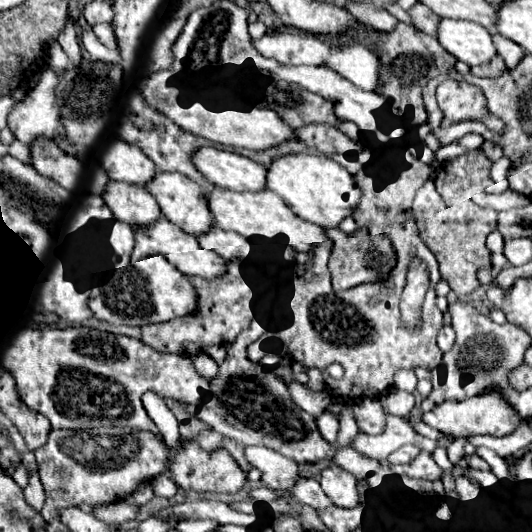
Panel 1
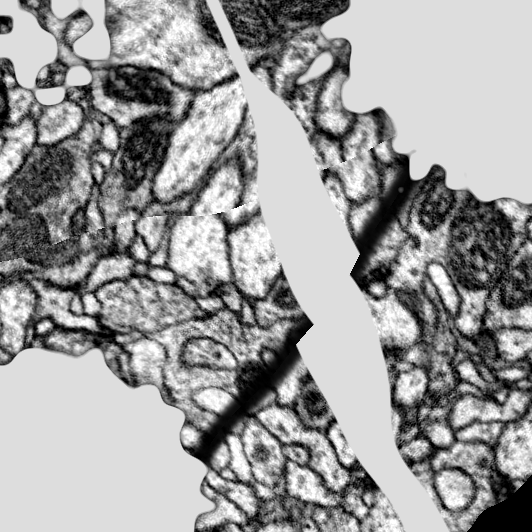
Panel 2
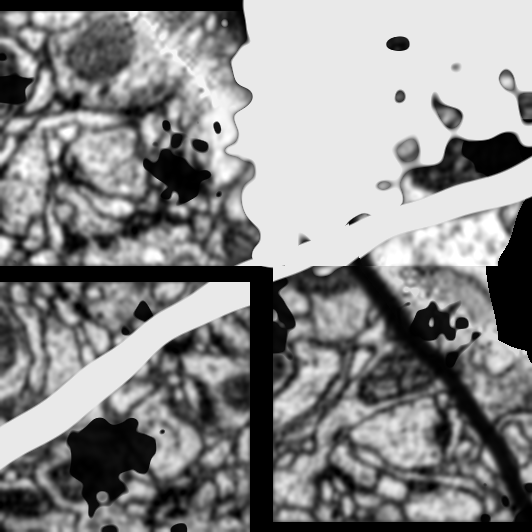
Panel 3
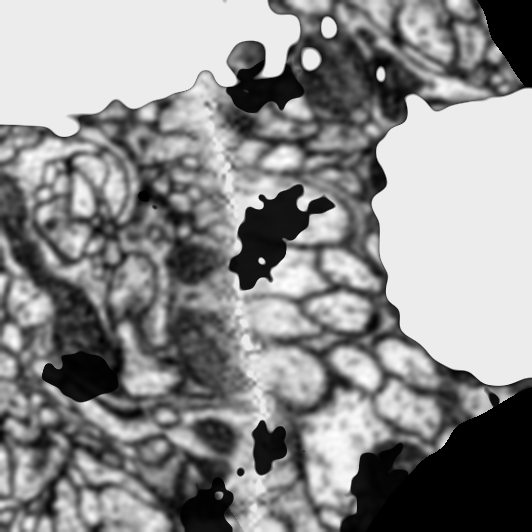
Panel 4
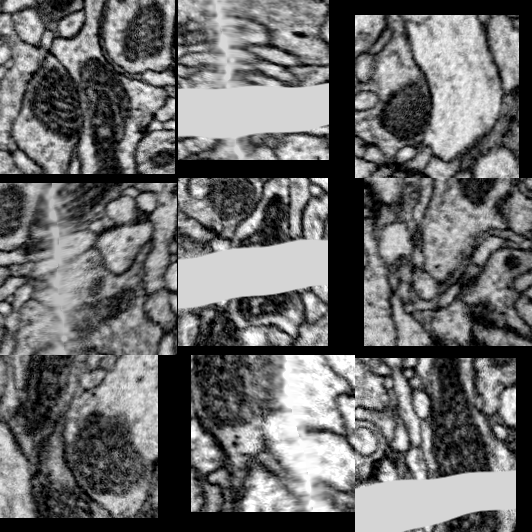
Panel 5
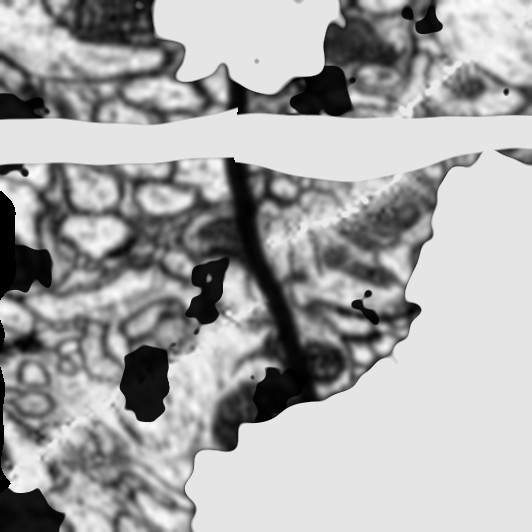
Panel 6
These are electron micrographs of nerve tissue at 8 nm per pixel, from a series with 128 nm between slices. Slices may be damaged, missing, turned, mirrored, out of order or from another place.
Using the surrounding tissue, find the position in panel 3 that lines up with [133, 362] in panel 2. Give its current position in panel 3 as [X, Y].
[51, 197]

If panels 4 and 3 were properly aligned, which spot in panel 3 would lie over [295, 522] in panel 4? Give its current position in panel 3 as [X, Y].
[474, 291]

